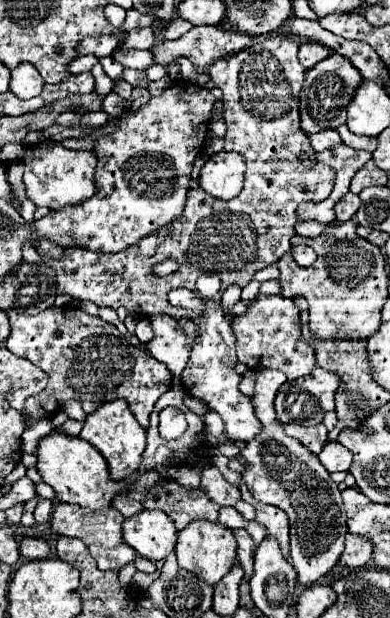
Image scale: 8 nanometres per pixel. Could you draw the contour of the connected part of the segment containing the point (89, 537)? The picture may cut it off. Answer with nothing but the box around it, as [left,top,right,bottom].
[51,504,135,570]

